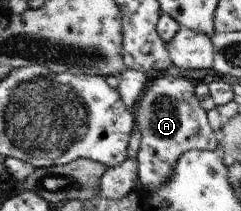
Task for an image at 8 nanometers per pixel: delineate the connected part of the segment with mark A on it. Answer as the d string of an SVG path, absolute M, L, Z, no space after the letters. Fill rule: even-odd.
M158 76L140 94L134 114L141 133L137 156L137 174L146 192L160 188L170 176L178 158L188 150L214 151L218 146L216 132L210 126L207 111L198 102L196 87L186 78Z

